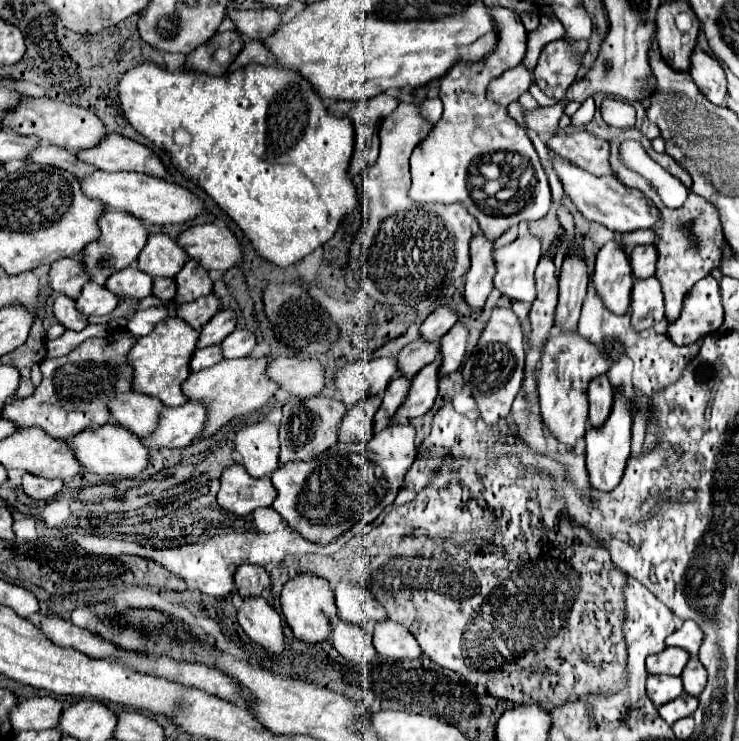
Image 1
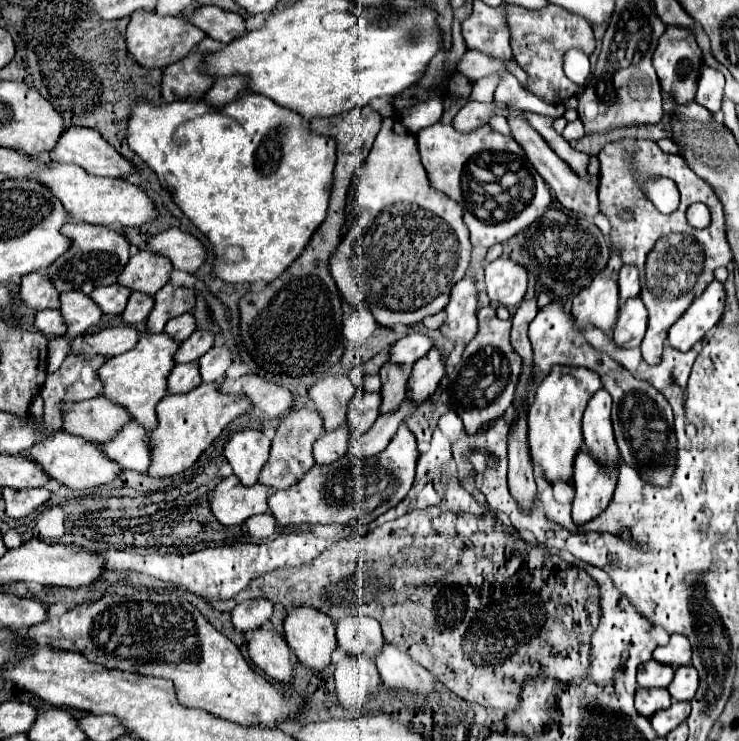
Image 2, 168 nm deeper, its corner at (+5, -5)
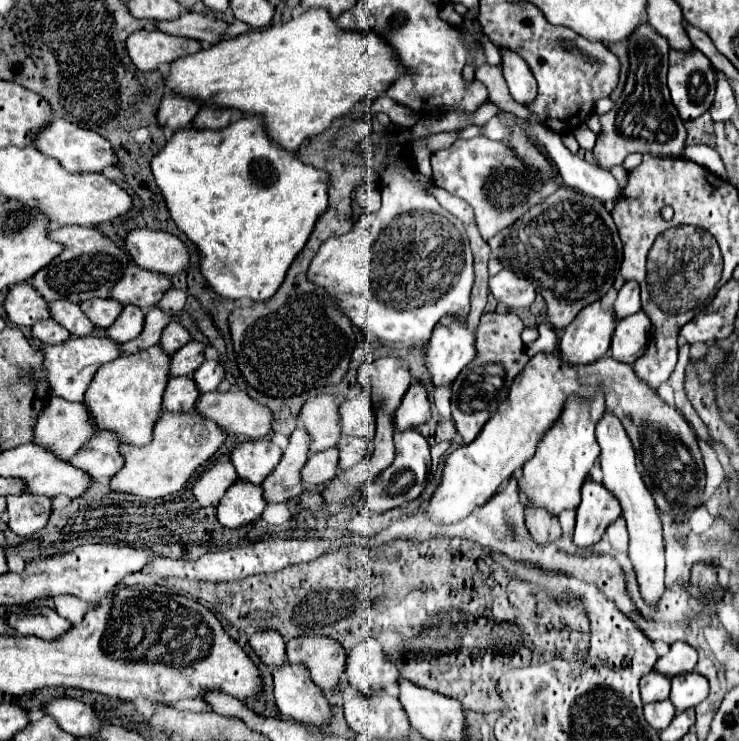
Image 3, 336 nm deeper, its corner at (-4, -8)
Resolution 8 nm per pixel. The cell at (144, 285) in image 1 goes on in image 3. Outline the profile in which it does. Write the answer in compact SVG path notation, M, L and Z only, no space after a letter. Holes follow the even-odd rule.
M112 298L86 300L86 302L80 304L80 308L96 328L108 328L122 312L122 304L118 304Z

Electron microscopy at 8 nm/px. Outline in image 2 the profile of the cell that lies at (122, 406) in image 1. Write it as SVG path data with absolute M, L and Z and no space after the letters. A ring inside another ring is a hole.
M99 395L75 405L65 407L65 431L79 435L91 443L103 443L115 437L123 425L131 423L127 417L127 409L107 401L107 397Z

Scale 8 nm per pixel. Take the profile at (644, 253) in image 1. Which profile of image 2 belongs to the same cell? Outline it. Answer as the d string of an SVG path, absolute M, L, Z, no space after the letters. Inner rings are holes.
M623 265L619 271L619 297L625 301L629 297L637 297L639 291L639 269L635 265Z

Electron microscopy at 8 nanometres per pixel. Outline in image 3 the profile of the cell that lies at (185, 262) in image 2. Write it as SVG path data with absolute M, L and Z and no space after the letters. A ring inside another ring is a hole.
M134 228L124 238L134 262L150 272L174 276L188 266L188 250L182 240L168 232Z

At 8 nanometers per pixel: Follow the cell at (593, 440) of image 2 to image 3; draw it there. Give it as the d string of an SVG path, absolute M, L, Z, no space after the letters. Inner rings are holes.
M604 414L604 418L596 426L596 438L602 448L600 464L604 472L604 486L614 494L614 498L622 506L622 518L626 522L630 534L630 562L636 572L638 588L648 606L656 606L664 594L664 542L662 542L662 520L656 512L656 504L652 494L648 492L638 468L636 468L636 452L624 426L612 414Z

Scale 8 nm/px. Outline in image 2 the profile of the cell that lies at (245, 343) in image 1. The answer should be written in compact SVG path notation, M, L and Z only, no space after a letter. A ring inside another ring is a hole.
M213 347L199 359L199 371L203 381L221 381L229 365L233 363L229 347Z

